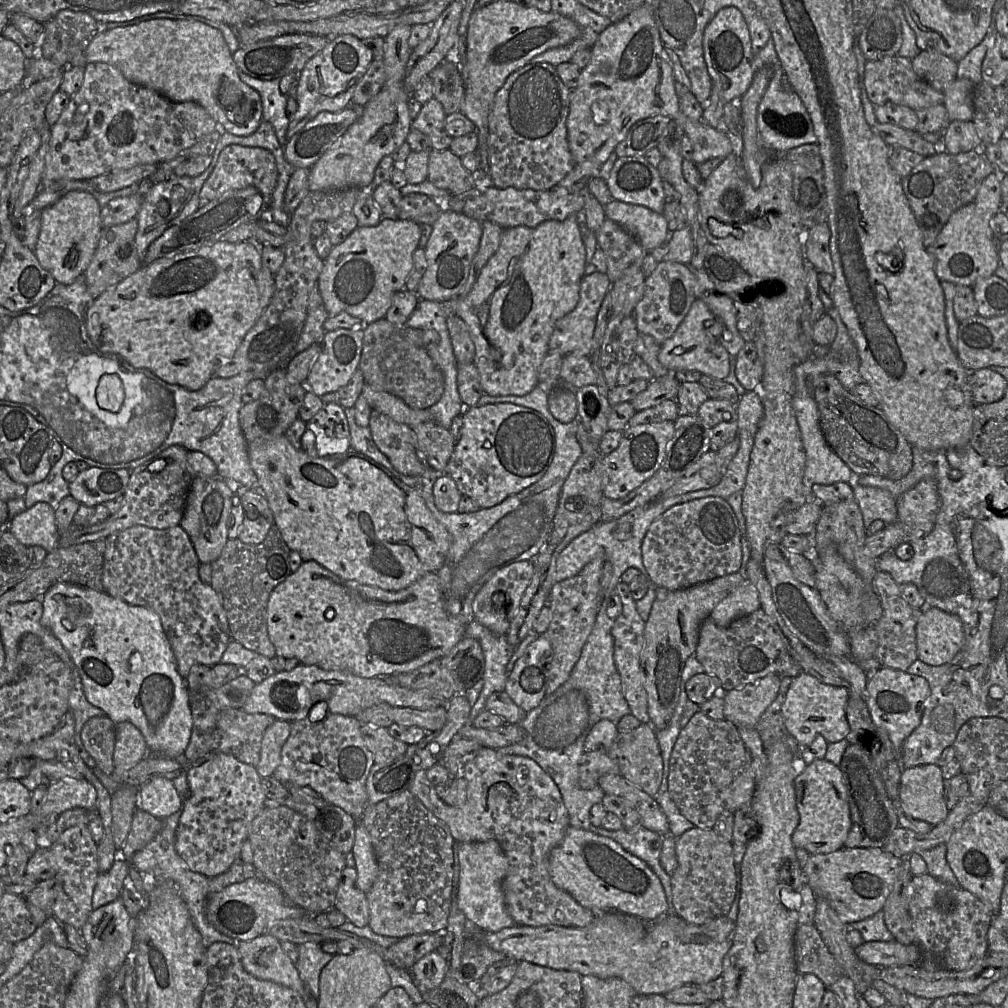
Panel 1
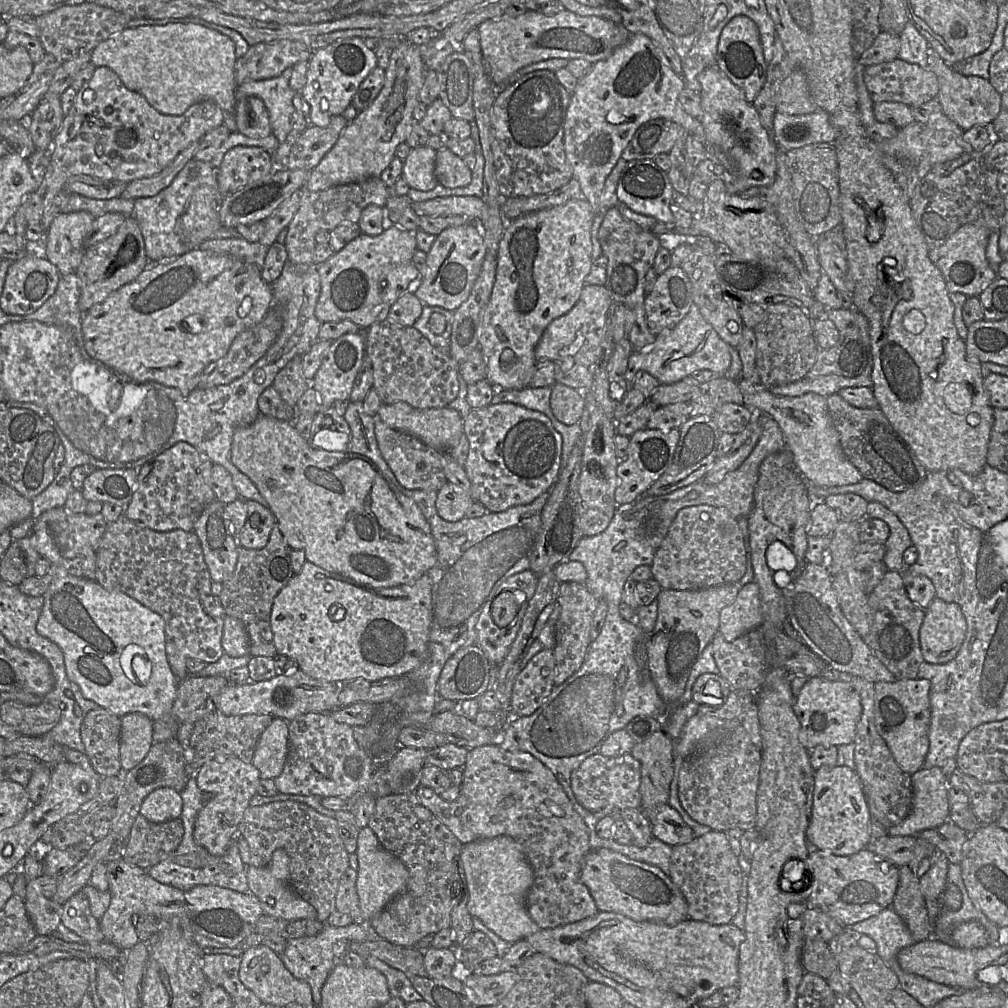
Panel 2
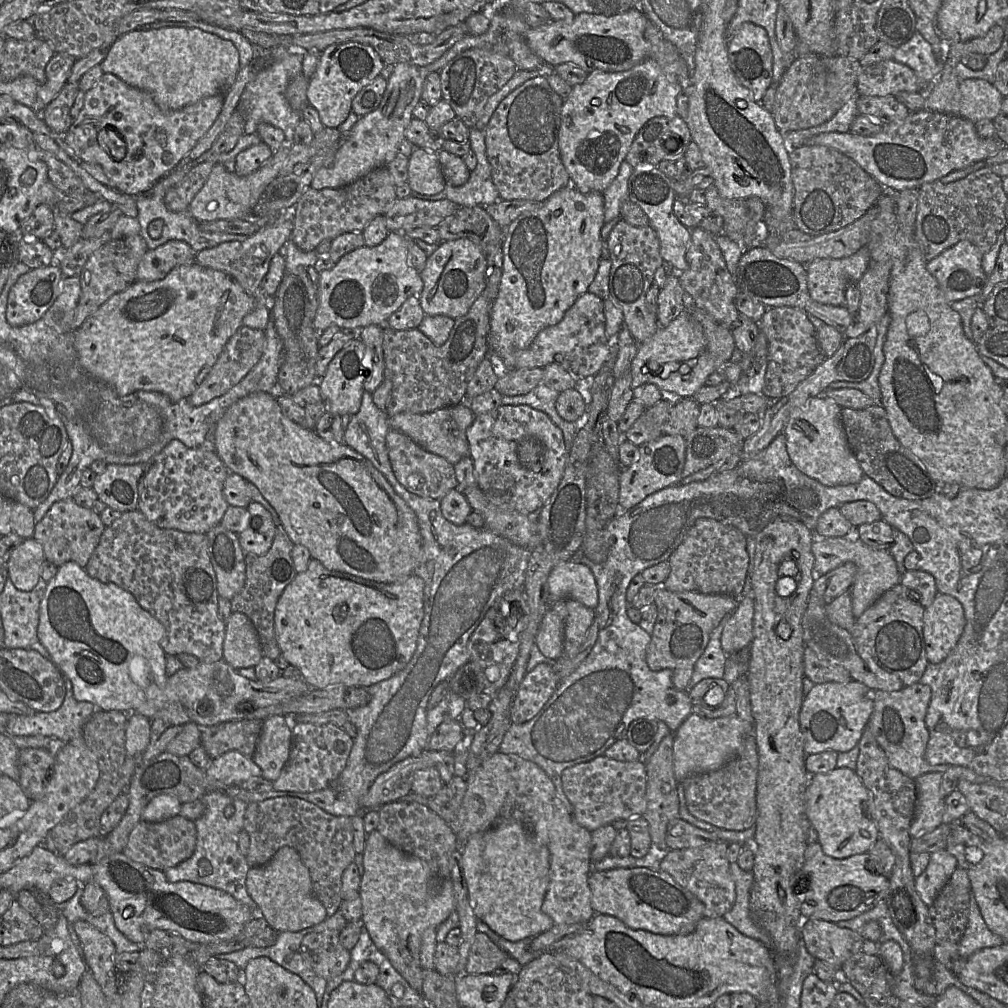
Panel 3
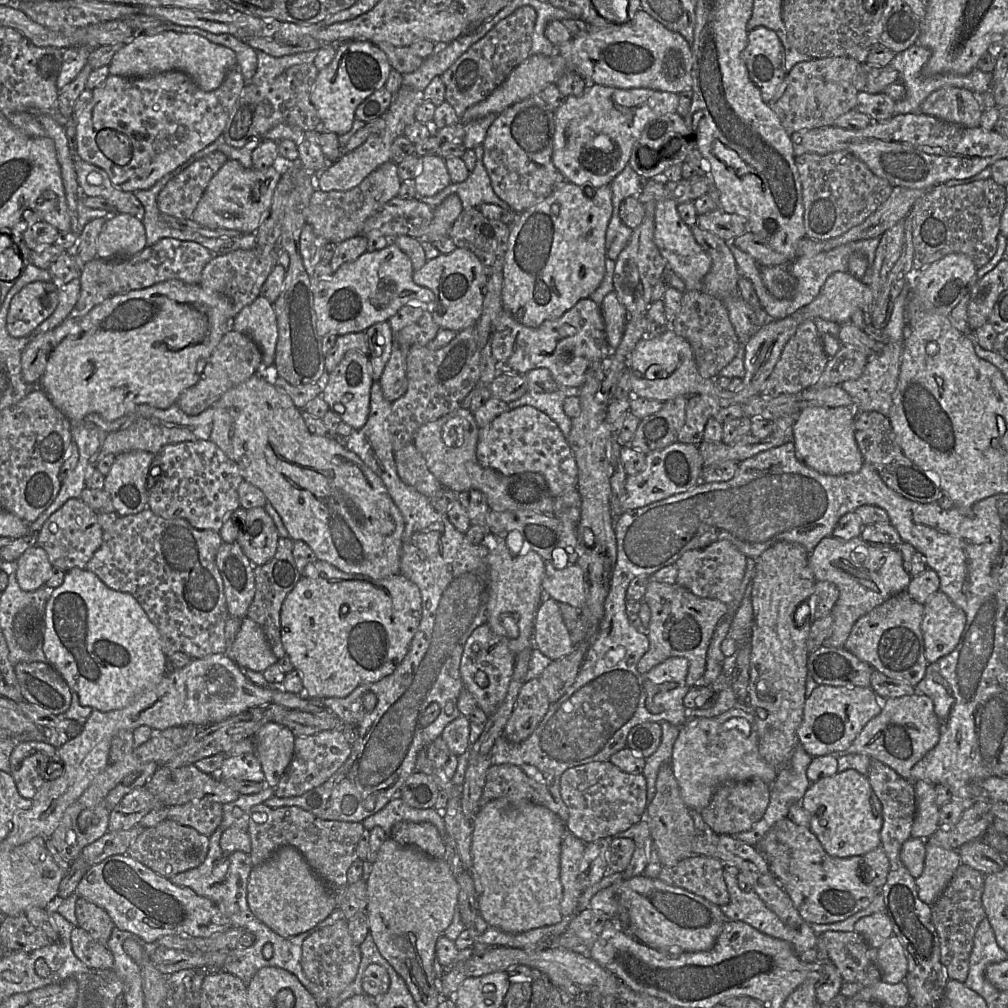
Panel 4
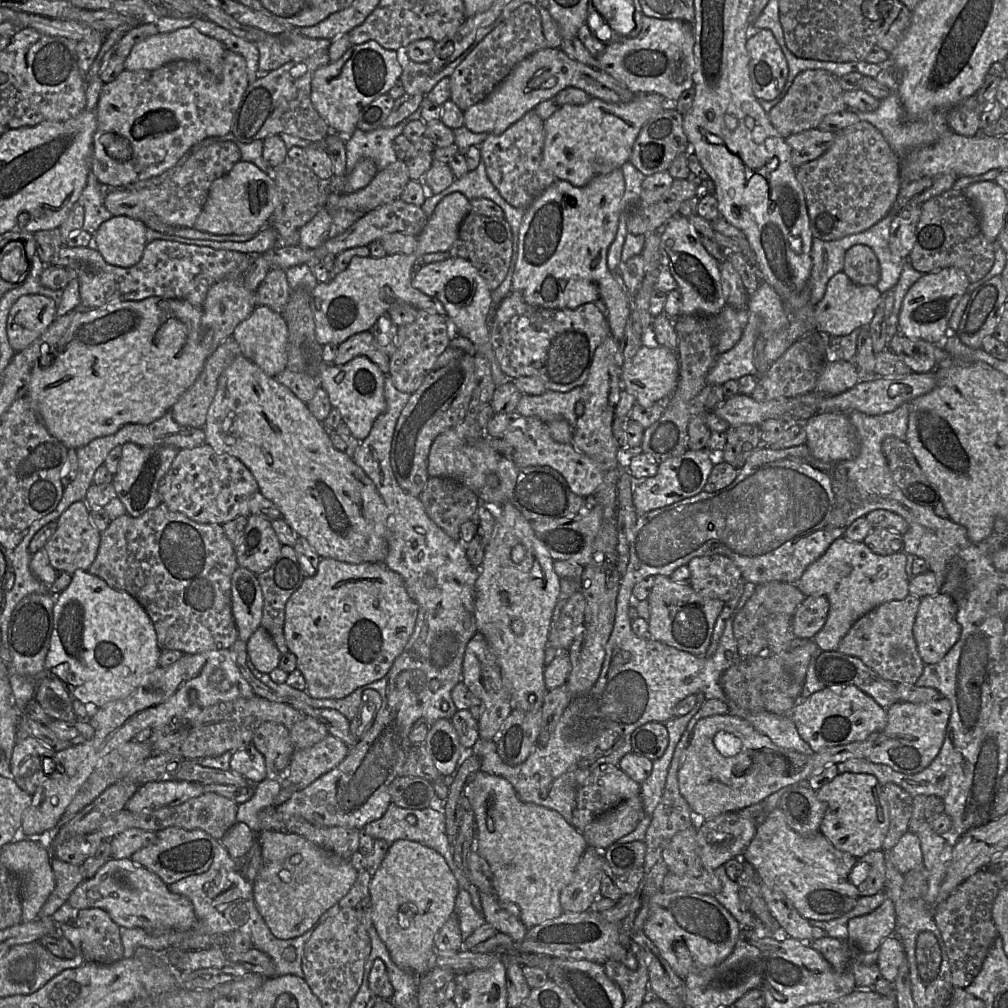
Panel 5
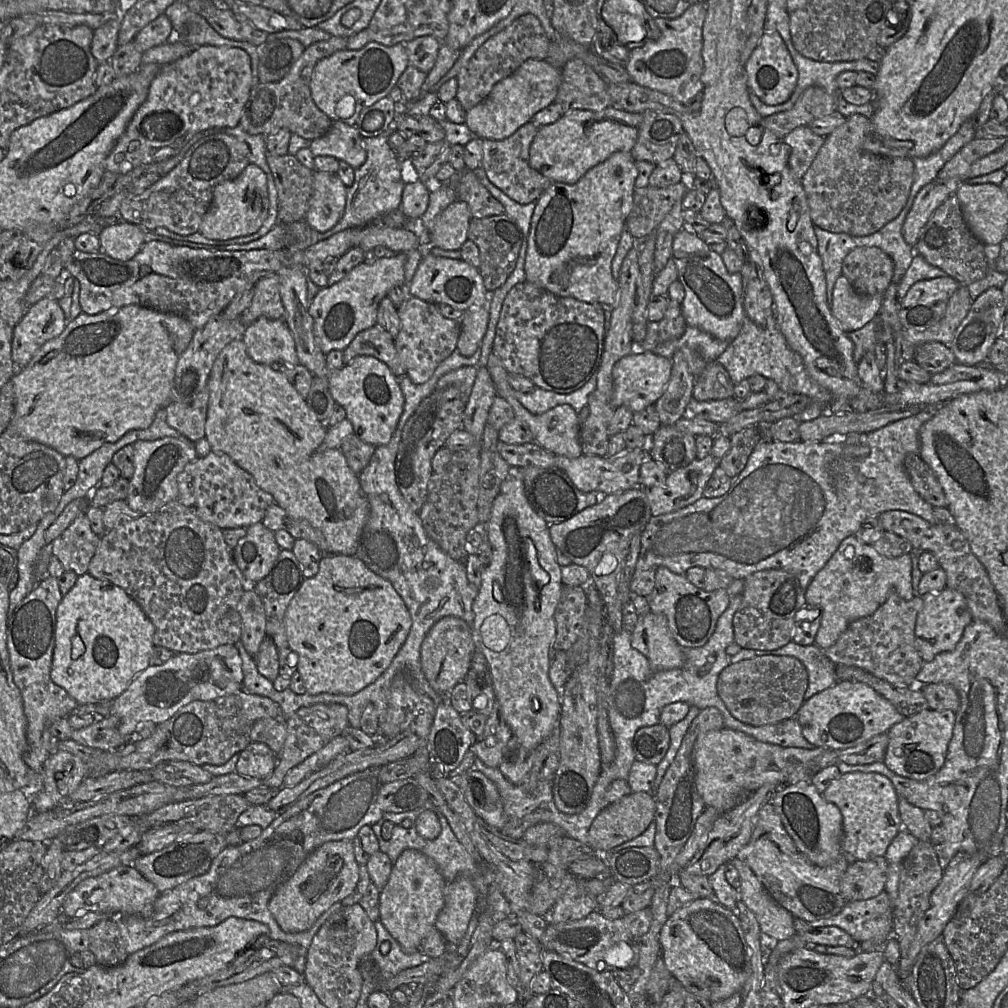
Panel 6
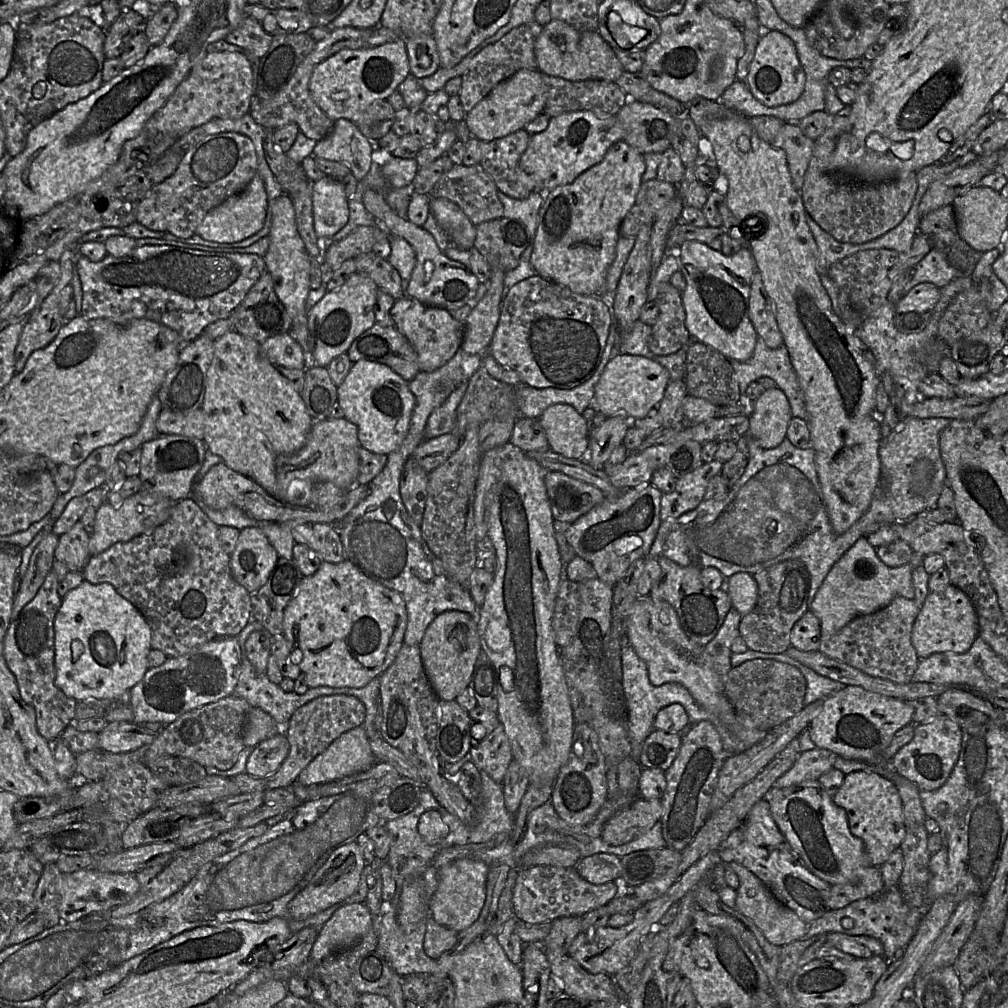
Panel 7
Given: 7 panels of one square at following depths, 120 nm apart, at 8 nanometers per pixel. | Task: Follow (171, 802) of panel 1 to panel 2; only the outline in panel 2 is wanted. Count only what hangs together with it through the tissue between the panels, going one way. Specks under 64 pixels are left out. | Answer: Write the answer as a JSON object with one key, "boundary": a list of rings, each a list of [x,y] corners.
{"boundary":[[[161,787],[144,799],[140,814],[154,823],[167,822],[180,818],[182,805],[179,792],[170,787]]]}

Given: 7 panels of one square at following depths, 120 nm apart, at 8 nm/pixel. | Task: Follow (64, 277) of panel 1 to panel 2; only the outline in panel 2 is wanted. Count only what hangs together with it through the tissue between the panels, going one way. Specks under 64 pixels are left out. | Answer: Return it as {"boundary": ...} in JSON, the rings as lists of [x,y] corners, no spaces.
{"boundary":[[[86,211],[59,213],[46,233],[45,257],[54,264],[60,275],[75,273],[85,253],[85,241],[90,234],[95,218]]]}

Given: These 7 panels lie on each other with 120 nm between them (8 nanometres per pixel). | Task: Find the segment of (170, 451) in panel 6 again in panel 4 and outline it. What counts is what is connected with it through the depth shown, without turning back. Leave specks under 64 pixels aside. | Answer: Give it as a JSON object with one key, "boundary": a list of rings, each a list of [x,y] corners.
{"boundary":[[[146,451],[120,453],[107,475],[103,489],[109,494],[115,512],[119,516],[137,514],[148,508],[147,477],[155,454]]]}

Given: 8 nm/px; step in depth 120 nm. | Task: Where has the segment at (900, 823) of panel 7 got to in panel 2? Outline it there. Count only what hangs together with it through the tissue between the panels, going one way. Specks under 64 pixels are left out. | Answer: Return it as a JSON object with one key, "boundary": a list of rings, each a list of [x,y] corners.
{"boundary":[[[821,766],[813,771],[812,810],[806,839],[817,849],[837,856],[857,853],[870,842],[871,813],[861,780],[855,769],[847,766]]]}

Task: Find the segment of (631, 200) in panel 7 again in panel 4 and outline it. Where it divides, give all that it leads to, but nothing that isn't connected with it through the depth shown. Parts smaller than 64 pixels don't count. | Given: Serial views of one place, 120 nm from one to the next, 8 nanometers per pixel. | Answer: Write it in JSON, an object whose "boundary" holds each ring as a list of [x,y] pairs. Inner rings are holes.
{"boundary":[[[564,181],[547,198],[517,216],[510,226],[508,249],[503,265],[502,305],[519,323],[536,328],[546,320],[561,317],[578,301],[588,298],[605,275],[606,231],[612,216],[609,185],[580,187]],[[611,291],[604,297],[601,311],[608,345],[611,350],[615,350],[621,342],[628,321],[627,310],[619,301],[616,293]]]}

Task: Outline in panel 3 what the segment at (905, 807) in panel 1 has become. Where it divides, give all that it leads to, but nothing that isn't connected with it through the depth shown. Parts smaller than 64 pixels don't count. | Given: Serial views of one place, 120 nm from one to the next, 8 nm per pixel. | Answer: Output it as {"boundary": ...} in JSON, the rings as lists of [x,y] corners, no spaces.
{"boundary":[[[940,772],[925,773],[915,779],[917,803],[910,834],[919,837],[945,822],[946,797],[942,793]]]}

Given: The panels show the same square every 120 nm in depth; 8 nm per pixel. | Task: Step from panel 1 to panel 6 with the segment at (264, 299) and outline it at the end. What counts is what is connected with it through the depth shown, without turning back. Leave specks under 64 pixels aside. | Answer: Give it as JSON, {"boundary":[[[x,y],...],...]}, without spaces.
{"boundary":[[[128,305],[112,311],[89,315],[81,312],[76,318],[67,322],[60,335],[45,342],[32,356],[29,363],[11,378],[15,394],[14,413],[8,428],[20,437],[36,441],[52,447],[62,455],[73,456],[80,460],[88,456],[105,443],[118,441],[124,434],[131,430],[148,428],[158,410],[164,409],[171,403],[171,390],[173,387],[177,362],[182,353],[189,346],[195,328],[184,318],[168,313],[157,312],[138,305]]]}

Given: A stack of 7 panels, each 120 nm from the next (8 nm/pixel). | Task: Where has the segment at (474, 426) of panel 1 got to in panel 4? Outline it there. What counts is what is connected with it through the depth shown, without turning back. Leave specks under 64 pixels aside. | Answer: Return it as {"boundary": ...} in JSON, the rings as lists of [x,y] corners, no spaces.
{"boundary":[[[532,406],[511,409],[480,428],[476,456],[483,467],[492,468],[505,476],[525,472],[541,474],[554,497],[578,485],[578,467],[567,438],[556,422]]]}

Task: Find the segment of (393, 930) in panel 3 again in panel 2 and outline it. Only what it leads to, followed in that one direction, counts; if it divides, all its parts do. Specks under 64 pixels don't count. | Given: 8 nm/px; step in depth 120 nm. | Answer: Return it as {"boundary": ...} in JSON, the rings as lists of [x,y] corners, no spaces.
{"boundary":[[[368,826],[359,830],[355,853],[358,858],[356,891],[359,906],[363,918],[365,921],[369,921],[403,891],[409,873],[406,866],[381,845],[374,831]]]}

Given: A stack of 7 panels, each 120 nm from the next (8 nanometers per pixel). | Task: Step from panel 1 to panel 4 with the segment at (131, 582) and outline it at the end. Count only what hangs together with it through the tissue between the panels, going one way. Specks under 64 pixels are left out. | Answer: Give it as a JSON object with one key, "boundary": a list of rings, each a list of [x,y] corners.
{"boundary":[[[145,508],[137,514],[119,516],[117,521],[108,530],[104,531],[102,544],[88,561],[86,569],[96,574],[109,588],[116,591],[130,593],[139,602],[150,621],[158,629],[161,635],[162,651],[166,656],[170,656],[175,652],[183,652],[192,659],[198,659],[217,653],[227,654],[225,625],[229,617],[229,613],[226,604],[223,580],[216,565],[216,555],[223,542],[224,541],[222,540],[220,533],[217,531],[198,530],[192,527],[185,519],[165,519],[154,514],[151,509]]]}

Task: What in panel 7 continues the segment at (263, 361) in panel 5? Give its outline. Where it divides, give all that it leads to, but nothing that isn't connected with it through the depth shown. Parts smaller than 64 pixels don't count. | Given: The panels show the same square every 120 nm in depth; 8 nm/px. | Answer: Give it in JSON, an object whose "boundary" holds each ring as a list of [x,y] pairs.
{"boundary":[[[289,333],[269,337],[260,344],[260,350],[275,366],[306,370],[303,349]]]}

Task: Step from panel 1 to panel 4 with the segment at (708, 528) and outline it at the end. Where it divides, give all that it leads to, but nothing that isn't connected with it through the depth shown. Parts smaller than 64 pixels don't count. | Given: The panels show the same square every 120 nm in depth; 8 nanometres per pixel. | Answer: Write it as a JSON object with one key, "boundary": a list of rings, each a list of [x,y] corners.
{"boundary":[[[719,540],[705,548],[685,552],[674,564],[678,569],[676,584],[698,597],[717,599],[729,604],[743,580],[747,557],[730,541]]]}

